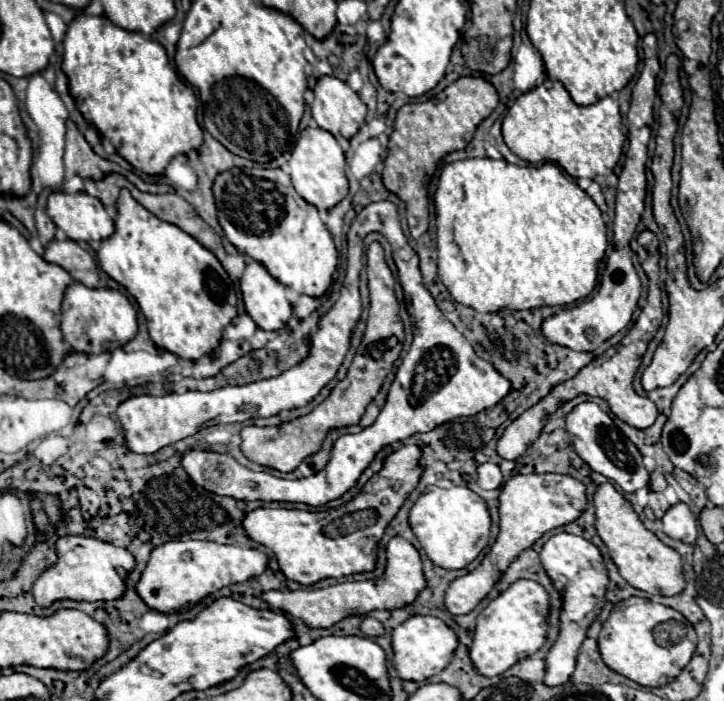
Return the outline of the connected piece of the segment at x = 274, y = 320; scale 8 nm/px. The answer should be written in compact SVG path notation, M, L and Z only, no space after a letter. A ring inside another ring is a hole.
M250 261L240 279L246 311L260 329L276 331L286 325L292 315L292 307L286 299L286 287L268 273L268 269Z

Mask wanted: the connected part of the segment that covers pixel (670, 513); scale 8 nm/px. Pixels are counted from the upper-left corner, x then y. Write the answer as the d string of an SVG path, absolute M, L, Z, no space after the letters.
M678 503L678 505L670 507L666 511L666 515L662 517L662 525L664 525L664 533L668 537L682 541L682 543L688 543L688 545L696 543L698 525L696 525L696 517L688 505Z

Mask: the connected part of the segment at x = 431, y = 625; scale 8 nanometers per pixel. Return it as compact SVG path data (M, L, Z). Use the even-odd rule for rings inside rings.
M414 615L412 619L406 619L400 627L396 627L396 631L392 631L392 665L396 669L396 675L400 675L400 679L404 681L426 681L448 665L456 645L458 637L444 621L440 621L438 617Z

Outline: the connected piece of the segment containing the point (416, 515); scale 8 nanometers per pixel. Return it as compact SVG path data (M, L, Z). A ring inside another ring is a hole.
M428 485L428 489L412 505L408 523L428 559L444 569L466 567L488 545L490 537L488 505L468 487L452 485L450 489L442 489L436 485Z

